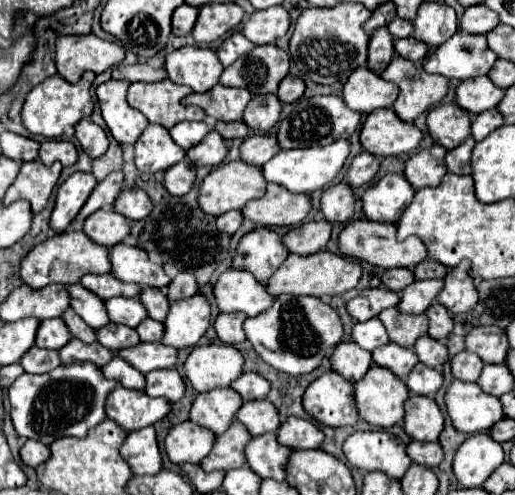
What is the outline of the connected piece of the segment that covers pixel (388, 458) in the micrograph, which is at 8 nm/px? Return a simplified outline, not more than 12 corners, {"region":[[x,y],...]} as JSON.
{"region":[[356,431],[342,451],[360,471],[402,479],[406,445],[386,431]]}

